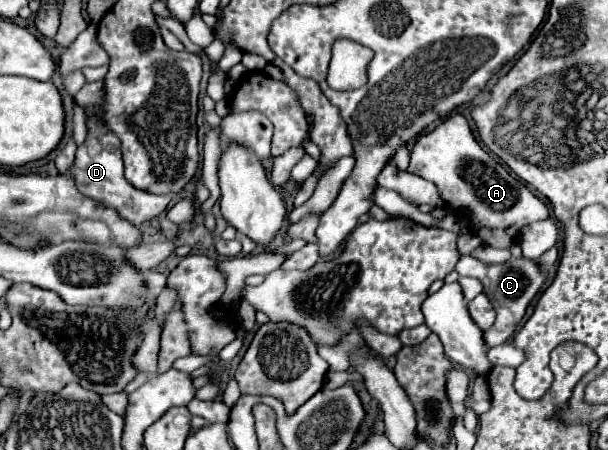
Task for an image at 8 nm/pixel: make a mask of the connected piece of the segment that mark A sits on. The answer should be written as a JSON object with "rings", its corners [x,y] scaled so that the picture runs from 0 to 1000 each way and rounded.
{"rings":[[[757,253],[730,262],[711,293],[694,298],[684,311],[684,320],[681,320],[678,338],[674,338],[671,382],[714,404],[720,413],[720,427],[727,431],[727,444],[734,449],[734,458],[740,458],[747,471],[766,471],[766,480],[776,493],[776,516],[783,524],[789,524],[793,538],[799,538],[806,547],[816,547],[816,551],[836,551],[839,538],[859,511],[859,502],[865,502],[872,493],[882,493],[882,489],[895,489],[905,476],[901,458],[882,431],[875,431],[852,396],[842,391],[842,382],[829,364],[816,360],[783,316],[770,267],[763,258],[757,258]]]}

